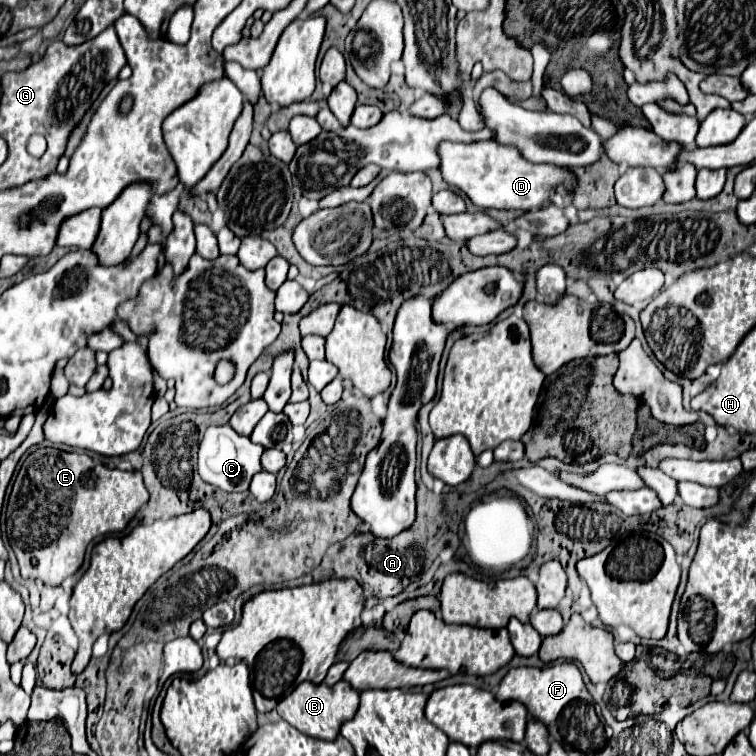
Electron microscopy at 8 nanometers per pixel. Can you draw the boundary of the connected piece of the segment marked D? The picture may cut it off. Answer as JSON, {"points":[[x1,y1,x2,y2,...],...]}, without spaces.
{"points":[[475,141,475,143,439,143,437,155,441,159,439,171,443,181,461,189,479,209,521,209,531,211,543,207,549,199,549,191,557,185,573,187,567,181,567,169,557,165,535,165,521,159,515,147,503,147,495,141]]}

